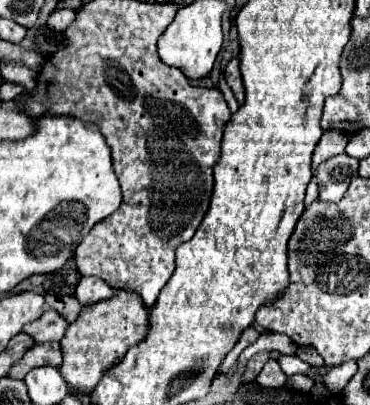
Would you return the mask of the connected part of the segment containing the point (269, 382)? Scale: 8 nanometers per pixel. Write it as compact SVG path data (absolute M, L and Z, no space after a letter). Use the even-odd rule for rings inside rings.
M268 360L262 368L262 372L258 374L256 382L264 388L278 388L280 386L280 374L278 374L278 362L276 360Z

